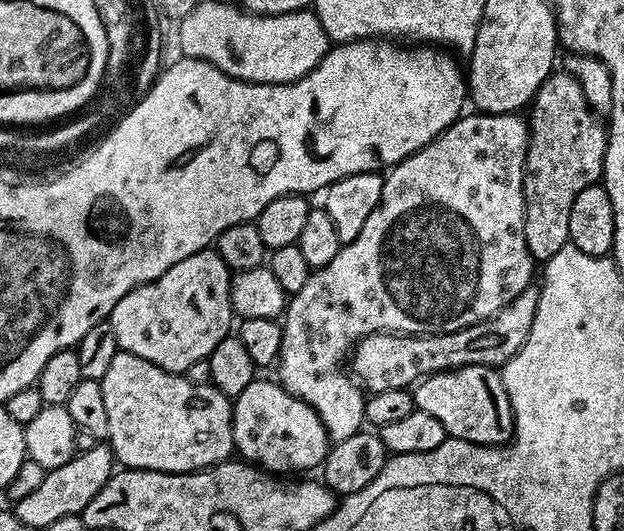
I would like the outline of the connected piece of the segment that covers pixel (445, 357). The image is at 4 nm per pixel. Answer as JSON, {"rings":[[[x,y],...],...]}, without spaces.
{"rings":[[[531,285],[524,293],[496,312],[491,319],[468,325],[452,333],[435,335],[399,335],[397,331],[381,331],[364,337],[357,343],[348,359],[348,367],[355,380],[370,395],[385,393],[387,389],[410,389],[427,375],[441,371],[455,371],[468,365],[501,368],[528,341],[532,321],[536,321],[539,288]]]}

